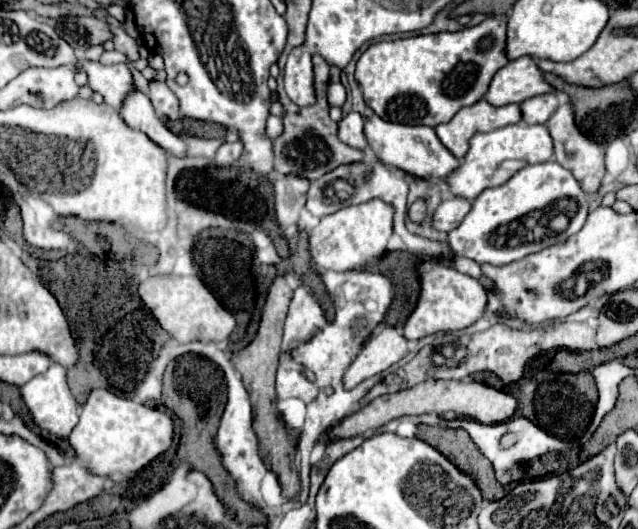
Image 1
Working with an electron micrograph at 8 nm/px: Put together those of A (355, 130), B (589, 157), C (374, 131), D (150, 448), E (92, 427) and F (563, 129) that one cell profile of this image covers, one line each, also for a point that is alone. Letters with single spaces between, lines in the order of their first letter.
A
B F
C
D E

